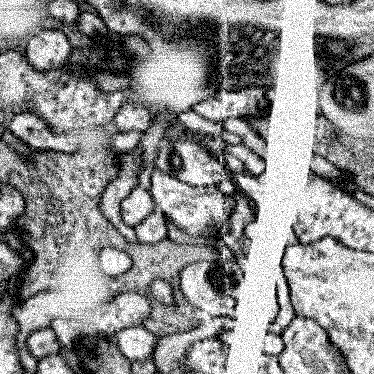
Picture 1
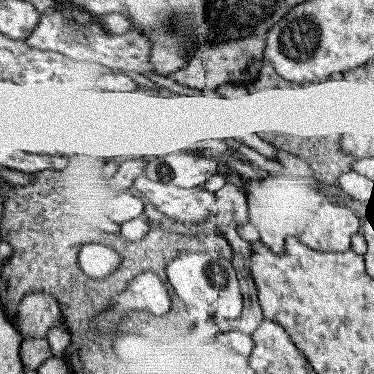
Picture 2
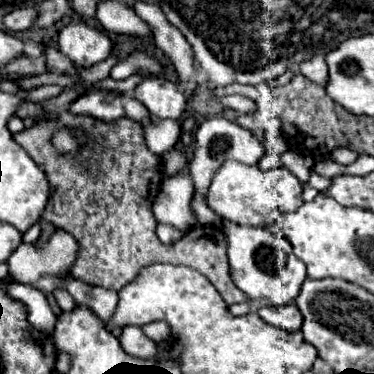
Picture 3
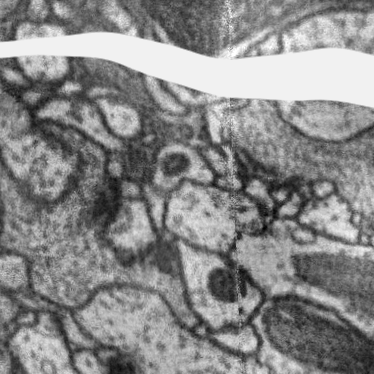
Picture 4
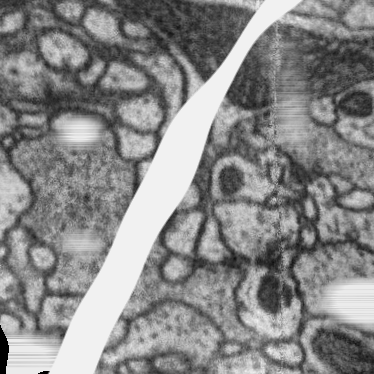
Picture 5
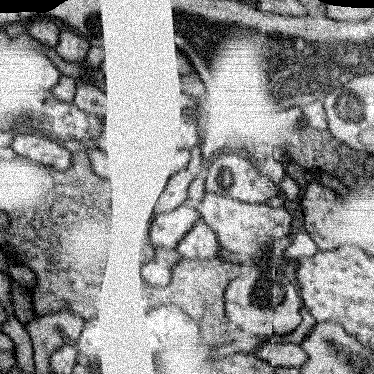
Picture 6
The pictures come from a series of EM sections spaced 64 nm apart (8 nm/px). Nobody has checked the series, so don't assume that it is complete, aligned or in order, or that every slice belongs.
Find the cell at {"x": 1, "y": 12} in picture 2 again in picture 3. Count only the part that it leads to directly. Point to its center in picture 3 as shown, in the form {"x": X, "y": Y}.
{"x": 84, "y": 46}

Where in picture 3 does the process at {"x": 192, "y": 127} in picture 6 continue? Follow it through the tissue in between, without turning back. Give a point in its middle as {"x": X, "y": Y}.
{"x": 164, "y": 100}

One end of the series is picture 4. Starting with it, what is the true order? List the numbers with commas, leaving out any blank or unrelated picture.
4, 3, 5, 6, 1, 2

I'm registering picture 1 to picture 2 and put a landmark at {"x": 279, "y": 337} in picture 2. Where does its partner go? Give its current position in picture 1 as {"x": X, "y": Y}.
{"x": 312, "y": 335}

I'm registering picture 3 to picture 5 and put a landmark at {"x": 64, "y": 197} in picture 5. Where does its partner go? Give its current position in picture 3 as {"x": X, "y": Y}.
{"x": 85, "y": 182}

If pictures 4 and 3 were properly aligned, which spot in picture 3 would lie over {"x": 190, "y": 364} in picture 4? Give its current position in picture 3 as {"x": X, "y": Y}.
{"x": 232, "y": 339}

